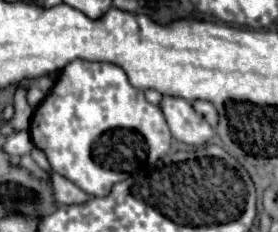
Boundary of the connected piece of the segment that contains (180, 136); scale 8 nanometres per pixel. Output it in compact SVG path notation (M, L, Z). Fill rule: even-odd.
M164 96L160 108L166 116L172 136L178 142L184 142L188 146L204 146L204 144L208 144L210 138L216 136L214 128L200 114L194 112L194 108L188 100Z

